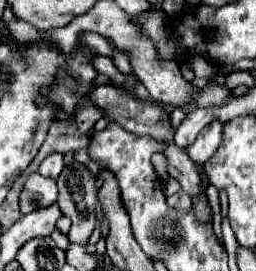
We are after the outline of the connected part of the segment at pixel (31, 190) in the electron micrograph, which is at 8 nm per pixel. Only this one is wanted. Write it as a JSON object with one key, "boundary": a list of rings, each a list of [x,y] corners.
{"boundary":[[[31,173],[23,185],[23,191],[19,195],[19,207],[21,213],[31,213],[43,207],[49,207],[57,199],[57,185],[55,179],[43,177],[39,173]]]}

